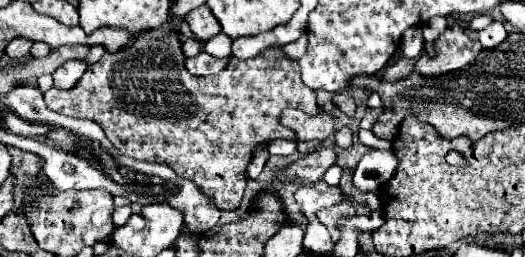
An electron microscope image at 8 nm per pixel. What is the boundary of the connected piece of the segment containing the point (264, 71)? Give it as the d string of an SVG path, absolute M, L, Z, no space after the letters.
M150 29L136 33L128 47L122 47L116 53L104 53L98 63L86 69L82 79L72 89L48 89L46 105L62 115L96 121L122 155L136 161L168 165L182 179L198 183L198 189L212 199L218 209L236 209L240 205L248 179L246 165L258 145L280 137L294 139L294 135L290 135L290 131L286 131L286 127L278 121L282 109L294 107L312 115L320 109L314 91L300 79L298 61L288 59L280 47L266 49L258 57L246 61L232 57L228 69L211 77L194 77L184 67L182 41L178 35L172 33L164 39L152 39Z

